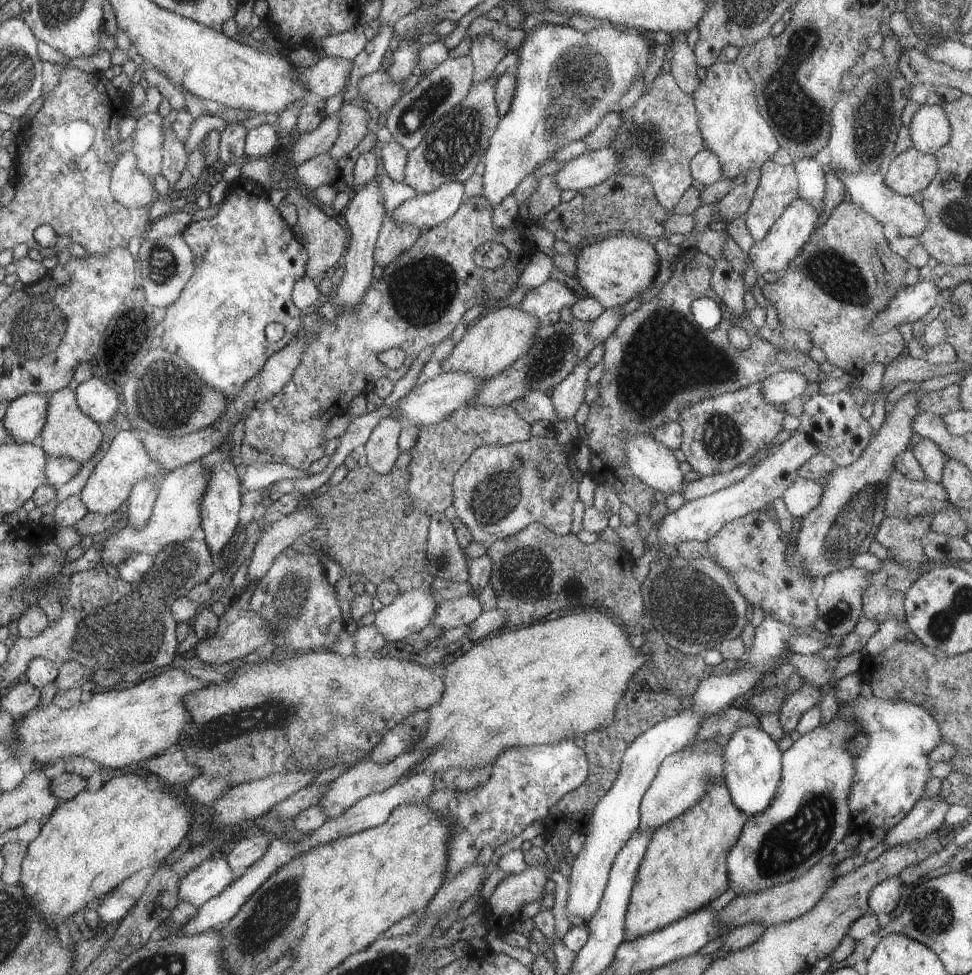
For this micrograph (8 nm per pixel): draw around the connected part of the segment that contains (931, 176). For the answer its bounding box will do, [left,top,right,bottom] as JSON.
[884,147,939,197]

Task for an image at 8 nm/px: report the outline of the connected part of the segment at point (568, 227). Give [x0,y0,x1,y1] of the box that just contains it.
[540,176,670,246]

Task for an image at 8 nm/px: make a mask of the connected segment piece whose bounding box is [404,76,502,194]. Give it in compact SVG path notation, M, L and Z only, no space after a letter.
M492 76L484 82L473 83L466 98L434 122L420 145L408 152L404 183L416 194L434 192L448 182L465 183L474 174L476 164L487 152L488 138L495 135L502 121L497 102L498 82L499 77Z

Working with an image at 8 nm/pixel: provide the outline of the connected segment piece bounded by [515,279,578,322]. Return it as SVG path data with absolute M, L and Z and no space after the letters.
M548 280L538 288L527 290L516 308L535 315L541 322L545 321L551 312L559 312L562 308L571 308L576 305L578 298L572 290L568 290L562 282Z

